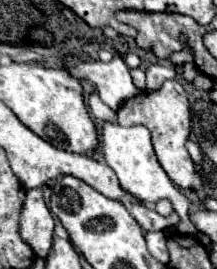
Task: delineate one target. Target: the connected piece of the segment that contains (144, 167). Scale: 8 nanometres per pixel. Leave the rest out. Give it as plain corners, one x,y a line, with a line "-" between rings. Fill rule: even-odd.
106,122
104,128
102,128
102,150
104,150
106,164
118,174
118,180
120,180
124,190
134,194
144,204
152,204
152,202
158,202
162,198
170,200
174,210
176,210
176,214
180,216
178,232
186,234
186,236
196,236
198,230
188,220
190,200
182,194
182,190
166,176
164,168
158,164
158,158
154,154
148,128
142,128
142,126
120,126
120,124

